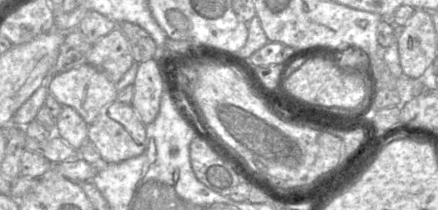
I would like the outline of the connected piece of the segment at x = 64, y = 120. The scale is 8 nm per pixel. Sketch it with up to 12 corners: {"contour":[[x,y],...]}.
{"contour":[[62,106],[54,134],[78,150],[88,126],[75,109]]}

